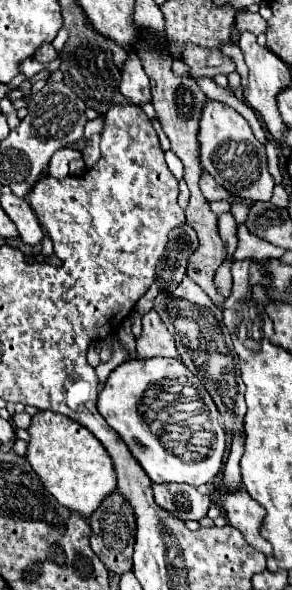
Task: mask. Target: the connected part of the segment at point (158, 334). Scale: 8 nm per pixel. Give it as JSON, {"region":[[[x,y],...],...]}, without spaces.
{"region":[[[148,312],[142,316],[142,336],[136,340],[138,358],[178,358],[174,338],[170,336],[166,324],[162,324],[158,312]]]}

